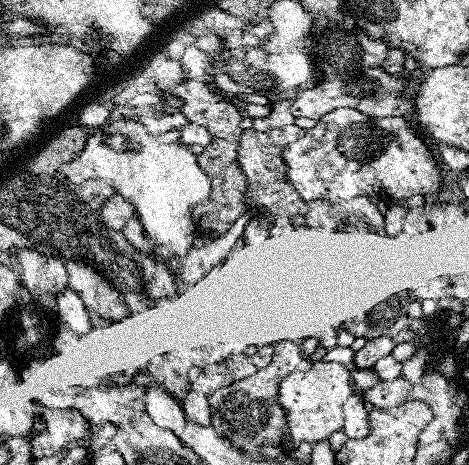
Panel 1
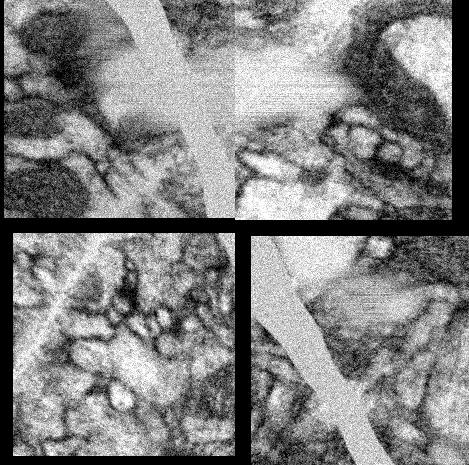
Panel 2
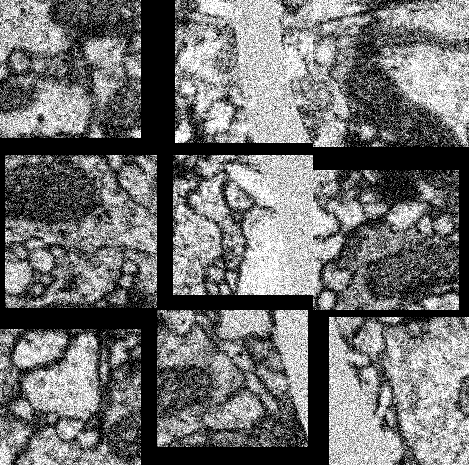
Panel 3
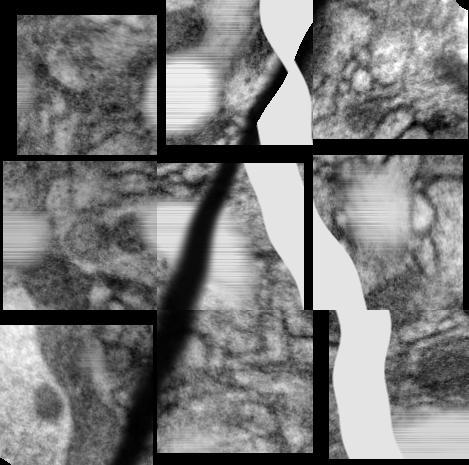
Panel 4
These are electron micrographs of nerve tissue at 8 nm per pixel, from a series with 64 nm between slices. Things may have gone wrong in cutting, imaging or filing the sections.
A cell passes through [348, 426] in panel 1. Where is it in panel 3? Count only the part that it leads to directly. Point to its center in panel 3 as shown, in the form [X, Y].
[67, 429]

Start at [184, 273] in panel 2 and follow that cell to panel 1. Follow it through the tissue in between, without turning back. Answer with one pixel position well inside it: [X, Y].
[255, 233]

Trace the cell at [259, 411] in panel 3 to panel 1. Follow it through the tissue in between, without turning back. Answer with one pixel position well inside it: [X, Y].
[196, 407]

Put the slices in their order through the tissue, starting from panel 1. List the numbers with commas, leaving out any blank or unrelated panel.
1, 2, 4, 3

